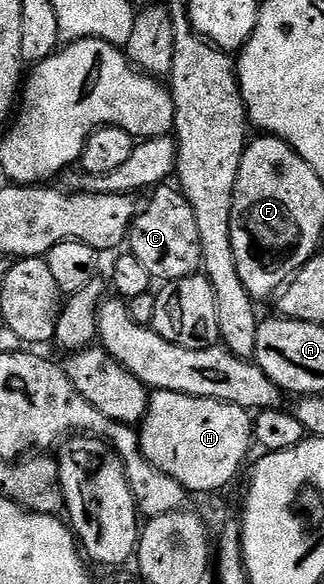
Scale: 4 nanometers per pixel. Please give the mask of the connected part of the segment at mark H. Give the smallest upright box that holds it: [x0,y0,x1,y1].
[138,390,253,494]

